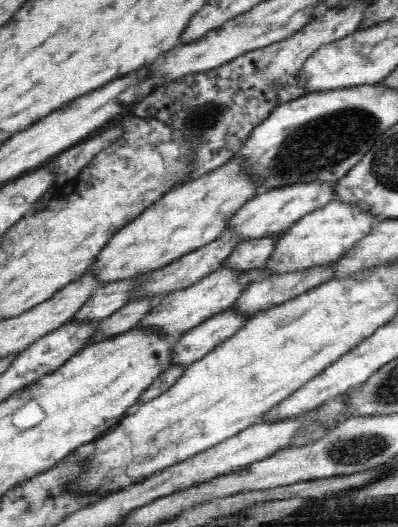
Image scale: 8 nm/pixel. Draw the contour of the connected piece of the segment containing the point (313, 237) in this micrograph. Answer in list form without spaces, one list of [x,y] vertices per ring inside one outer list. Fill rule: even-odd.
[[[339,199],[332,200],[329,204],[323,205],[323,208],[300,218],[279,236],[275,242],[275,250],[266,263],[269,274],[288,273],[315,265],[337,263],[358,243],[358,240],[365,238],[371,232],[377,221],[375,215],[364,212],[357,205],[343,203]]]

